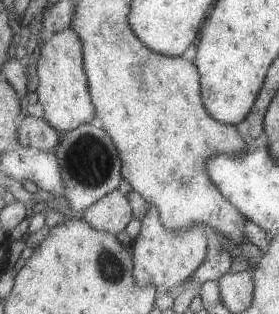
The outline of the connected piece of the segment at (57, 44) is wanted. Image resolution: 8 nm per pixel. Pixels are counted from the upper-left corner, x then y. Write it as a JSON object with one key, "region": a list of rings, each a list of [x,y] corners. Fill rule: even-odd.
{"region":[[[70,28],[49,35],[44,46],[36,53],[34,75],[38,75],[38,102],[44,108],[44,117],[54,124],[54,128],[61,134],[92,122],[94,116],[97,116],[85,69],[83,46],[80,35]]]}

